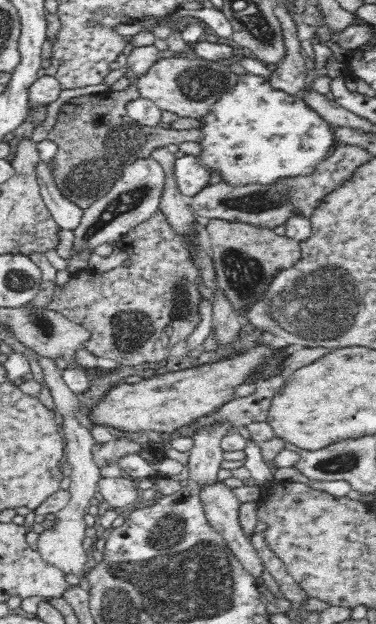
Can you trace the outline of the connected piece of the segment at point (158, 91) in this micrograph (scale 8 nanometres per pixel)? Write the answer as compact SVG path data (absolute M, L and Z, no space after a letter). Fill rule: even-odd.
M174 55L154 61L144 75L138 76L135 86L143 98L153 101L161 110L175 113L179 117L197 119L208 113L208 109L212 109L212 105L216 103L216 97L232 89L236 81L238 75L229 72L228 66L221 65L221 62L191 55Z

